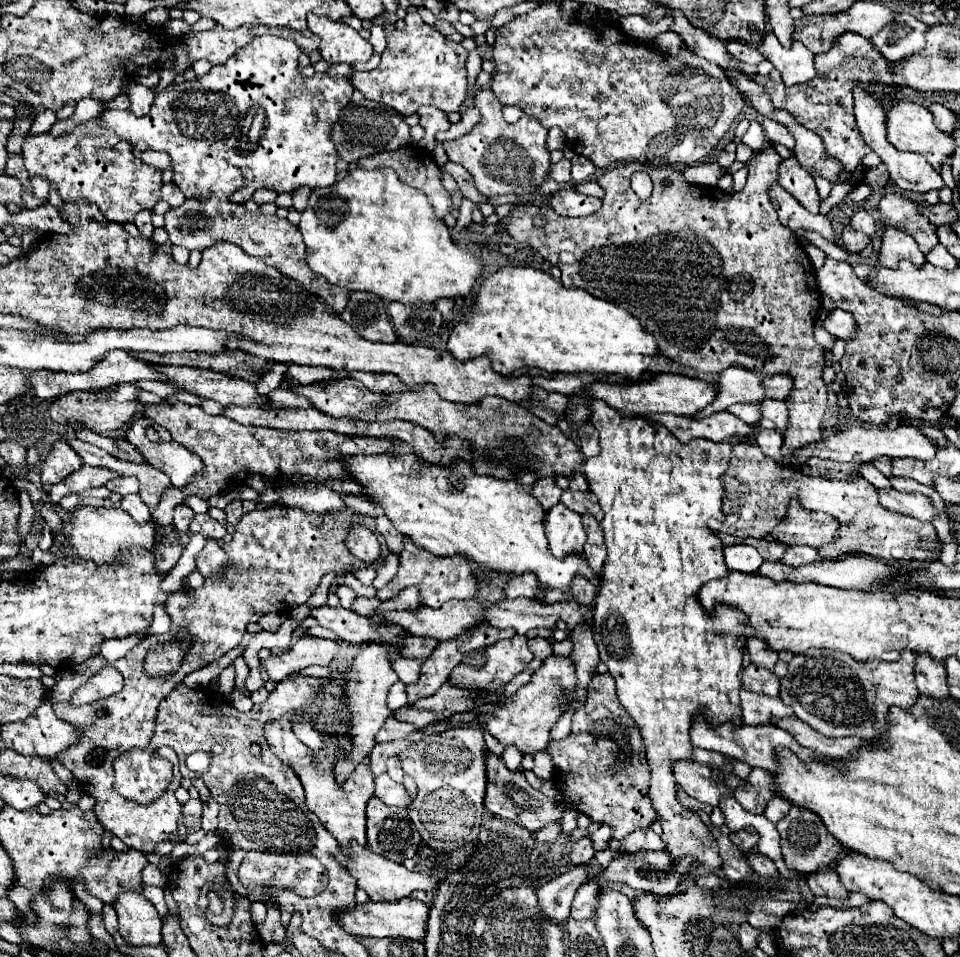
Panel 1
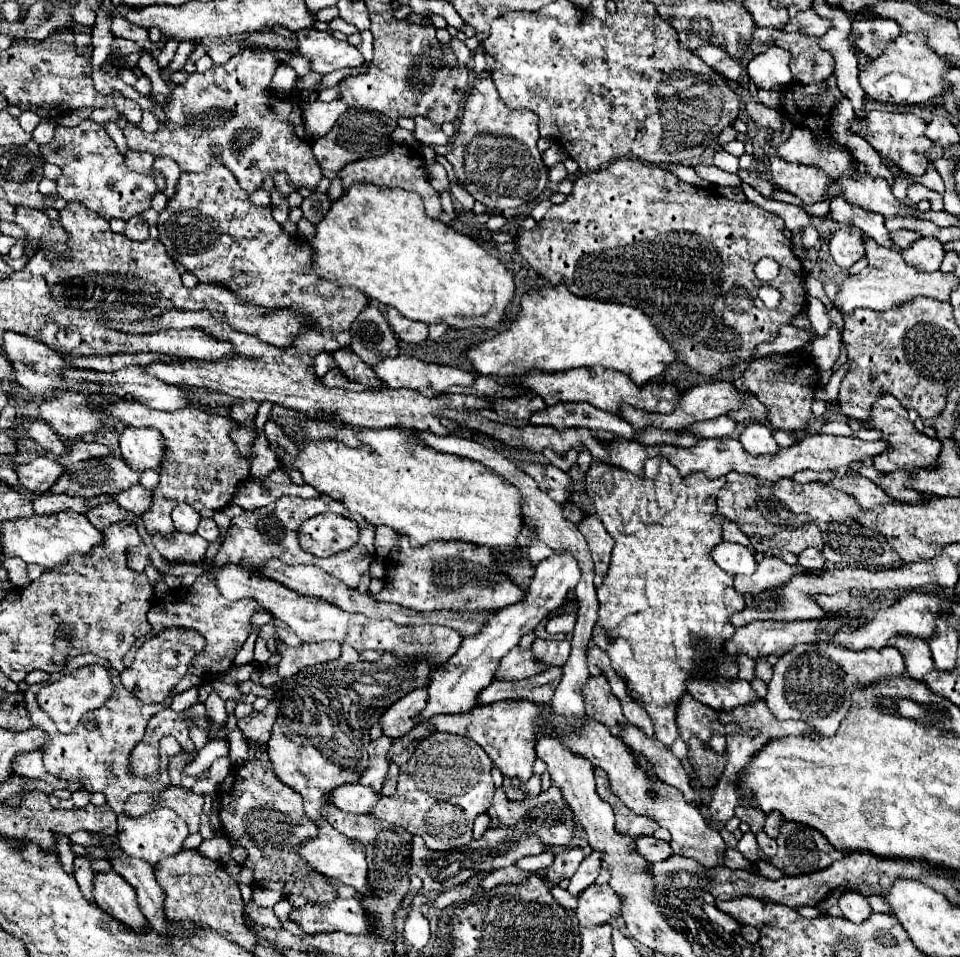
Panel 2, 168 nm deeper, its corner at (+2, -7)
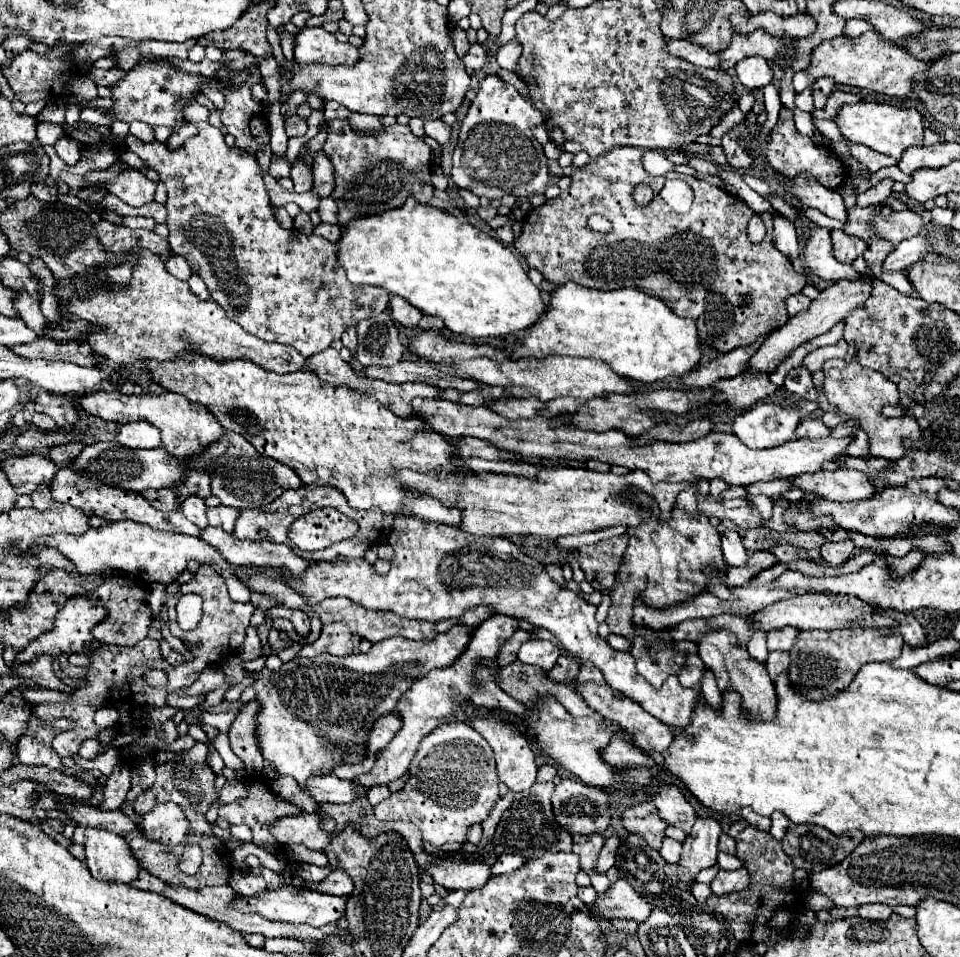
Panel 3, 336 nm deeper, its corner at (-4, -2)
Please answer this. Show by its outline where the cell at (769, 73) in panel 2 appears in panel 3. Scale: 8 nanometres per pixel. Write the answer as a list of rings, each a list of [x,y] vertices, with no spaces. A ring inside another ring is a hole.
[[[750,56],[750,58],[740,60],[734,66],[734,70],[746,88],[764,88],[766,84],[774,80],[772,64],[760,56]]]

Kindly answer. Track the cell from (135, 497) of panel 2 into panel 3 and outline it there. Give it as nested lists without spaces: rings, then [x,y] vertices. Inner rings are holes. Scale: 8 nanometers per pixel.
[[[160,488],[160,490],[144,490],[140,492],[148,504],[152,504],[156,510],[164,510],[164,512],[170,512],[170,510],[178,510],[180,504],[176,500],[176,492],[170,490],[170,488]]]

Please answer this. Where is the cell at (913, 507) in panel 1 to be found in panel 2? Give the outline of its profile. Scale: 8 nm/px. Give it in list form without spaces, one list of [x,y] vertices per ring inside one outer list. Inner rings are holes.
[[[844,475],[844,477],[834,477],[830,479],[826,485],[844,491],[846,495],[852,495],[856,499],[856,503],[862,509],[870,509],[874,505],[888,505],[888,503],[896,503],[890,495],[886,495],[880,487],[876,487],[870,479],[862,477],[862,475]]]

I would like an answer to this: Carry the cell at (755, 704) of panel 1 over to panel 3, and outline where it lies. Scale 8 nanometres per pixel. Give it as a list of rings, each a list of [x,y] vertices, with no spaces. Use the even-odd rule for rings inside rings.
[[[692,654],[692,656],[688,656],[688,666],[684,668],[684,672],[678,674],[678,680],[682,686],[700,690],[700,684],[702,684],[702,678],[706,672],[708,672],[708,668],[702,662],[702,658],[698,654]]]

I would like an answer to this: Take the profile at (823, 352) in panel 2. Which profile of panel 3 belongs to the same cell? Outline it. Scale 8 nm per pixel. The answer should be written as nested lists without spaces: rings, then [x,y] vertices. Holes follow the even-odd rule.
[[[826,360],[824,362],[824,394],[832,406],[836,406],[840,412],[848,414],[850,418],[858,420],[858,426],[868,434],[870,438],[870,454],[880,456],[886,460],[900,460],[906,450],[904,450],[904,438],[920,440],[922,438],[922,428],[918,426],[916,418],[906,412],[906,416],[898,418],[886,418],[882,414],[884,406],[900,406],[900,392],[894,382],[886,380],[880,372],[874,370],[864,370],[856,360],[846,364],[844,360]]]

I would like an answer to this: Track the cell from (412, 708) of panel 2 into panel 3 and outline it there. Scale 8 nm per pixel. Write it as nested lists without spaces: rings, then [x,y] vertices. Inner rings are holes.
[[[392,712],[378,718],[372,726],[372,732],[370,732],[368,754],[374,754],[374,752],[382,750],[384,746],[388,746],[388,742],[392,742],[392,738],[396,736],[396,730],[400,730],[400,724],[402,724],[402,718]]]

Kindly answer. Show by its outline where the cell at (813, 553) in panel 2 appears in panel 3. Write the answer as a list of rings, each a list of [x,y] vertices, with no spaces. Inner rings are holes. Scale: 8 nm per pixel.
[[[844,540],[844,542],[826,542],[824,546],[820,546],[820,554],[822,560],[830,566],[838,566],[842,562],[846,562],[852,556],[854,544],[852,540]]]

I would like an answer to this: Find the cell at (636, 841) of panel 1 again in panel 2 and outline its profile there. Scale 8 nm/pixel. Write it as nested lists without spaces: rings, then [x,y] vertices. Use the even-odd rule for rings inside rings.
[[[638,837],[638,839],[636,839],[636,845],[638,845],[638,853],[640,853],[646,861],[650,861],[650,863],[666,861],[666,859],[672,855],[670,843],[660,841],[660,839],[656,839],[656,837]]]

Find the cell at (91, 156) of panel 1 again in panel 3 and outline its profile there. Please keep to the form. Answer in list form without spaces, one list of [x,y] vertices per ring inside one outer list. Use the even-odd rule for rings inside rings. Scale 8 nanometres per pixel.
[[[130,168],[120,170],[114,176],[114,180],[106,182],[106,186],[110,194],[118,196],[128,206],[144,206],[152,202],[156,190],[156,182],[146,178],[140,170],[130,170]]]

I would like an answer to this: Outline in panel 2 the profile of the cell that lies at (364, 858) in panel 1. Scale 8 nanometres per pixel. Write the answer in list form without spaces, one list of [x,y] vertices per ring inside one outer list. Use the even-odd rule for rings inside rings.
[[[322,821],[318,825],[318,835],[314,839],[306,839],[302,847],[298,847],[298,853],[322,875],[342,879],[346,885],[354,887],[358,893],[366,895],[366,859],[364,859],[364,847],[356,841],[346,839],[338,831],[332,829],[328,821]]]

